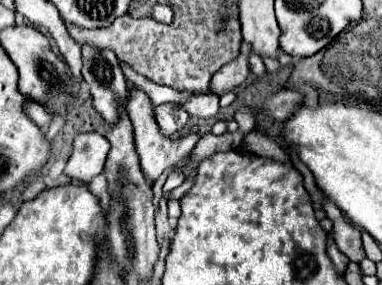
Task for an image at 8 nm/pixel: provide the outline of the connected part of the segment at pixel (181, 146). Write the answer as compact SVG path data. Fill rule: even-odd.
M135 85L129 87L129 99L127 99L127 105L125 105L125 107L127 107L127 115L129 115L131 123L133 123L135 151L137 151L137 155L139 155L139 163L141 163L141 169L143 169L147 181L151 181L151 183L157 181L157 177L159 177L165 169L177 165L183 157L187 157L187 155L195 149L195 143L199 141L199 135L193 135L193 133L191 133L191 135L183 137L183 139L165 139L165 137L159 133L159 125L157 125L155 113L153 113L153 103L151 103L149 95L147 95L145 91L141 91L139 87L135 87Z

